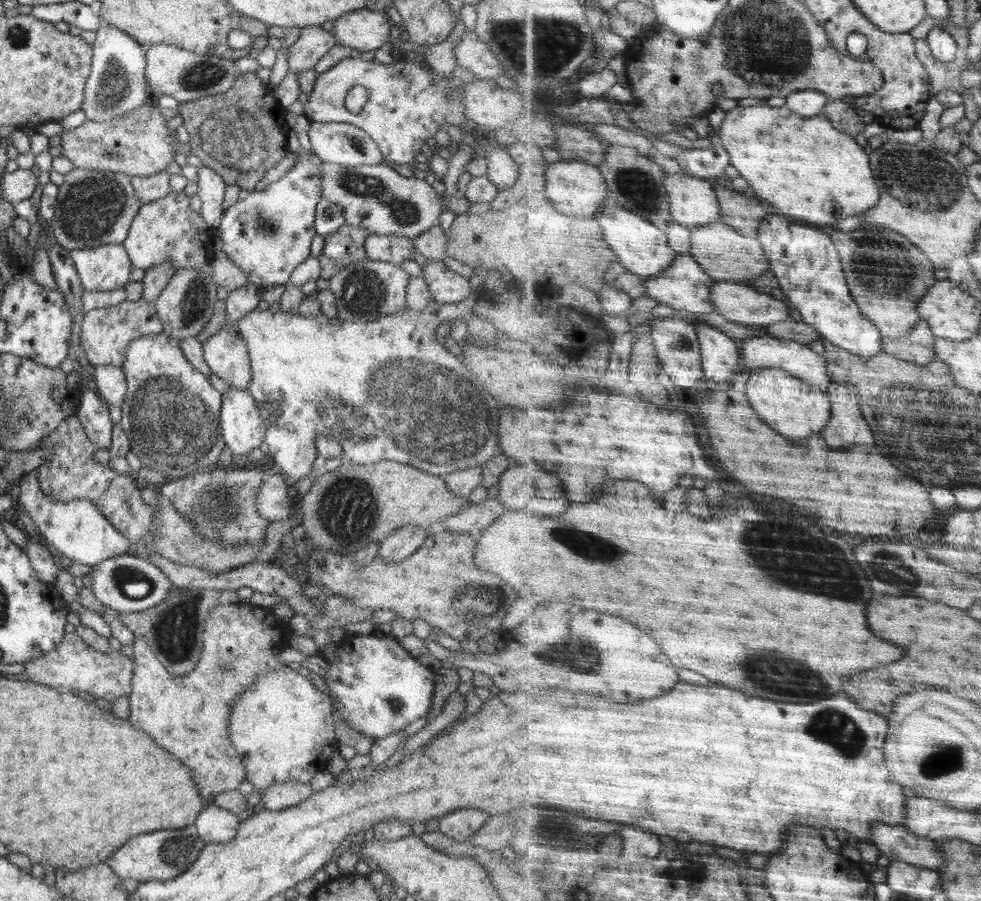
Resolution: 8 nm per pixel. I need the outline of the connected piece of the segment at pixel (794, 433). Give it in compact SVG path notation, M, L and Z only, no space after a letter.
M756 370L744 386L752 406L762 414L762 418L766 418L766 422L770 422L770 426L774 426L780 434L786 434L794 440L809 439L814 434L820 434L832 420L833 402L827 392L786 370Z

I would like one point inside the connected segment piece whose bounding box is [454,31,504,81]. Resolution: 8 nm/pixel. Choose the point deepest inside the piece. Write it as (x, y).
(471, 53)

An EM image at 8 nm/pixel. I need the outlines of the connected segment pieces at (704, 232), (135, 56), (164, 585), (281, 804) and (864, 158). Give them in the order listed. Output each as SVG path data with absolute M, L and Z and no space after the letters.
M722 221L692 228L692 241L694 241L694 248L689 254L694 255L708 274L713 275L717 281L740 283L744 280L754 280L754 278L760 278L766 270L772 269L772 261L766 255L764 244L758 236L745 235Z
M103 21L96 32L97 37L92 44L92 70L84 86L84 102L82 102L80 109L84 110L86 119L96 122L104 122L120 117L130 111L134 111L134 109L140 107L142 103L146 103L152 98L149 94L145 78L146 47L141 45L130 35L124 34L122 30Z
M127 553L100 562L90 571L92 591L104 606L119 613L142 612L170 596L172 584L152 562Z
M290 781L274 782L272 786L260 790L260 795L264 808L278 812L296 806L298 802L304 802L306 798L314 796L314 792L310 783Z
M786 104L783 107L756 105L737 107L726 112L719 131L720 142L732 155L733 166L750 180L754 190L774 206L778 206L784 215L807 221L813 226L836 225L848 216L856 216L874 208L881 201L882 190L874 178L870 164L871 155L851 134L846 134L834 126L828 116L805 117L794 112Z

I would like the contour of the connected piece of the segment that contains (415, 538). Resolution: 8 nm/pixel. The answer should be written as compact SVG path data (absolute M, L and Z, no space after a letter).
M414 524L402 526L396 532L392 532L392 536L386 536L380 543L377 558L384 562L402 562L418 550L427 536L426 531Z

